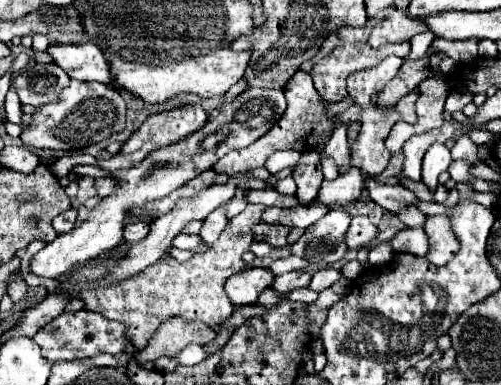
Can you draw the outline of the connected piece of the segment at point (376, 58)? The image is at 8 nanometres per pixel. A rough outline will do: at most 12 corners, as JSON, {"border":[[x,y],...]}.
{"border":[[345,44],[321,58],[311,78],[319,96],[341,102],[345,80],[395,54],[409,56],[411,46]]}

